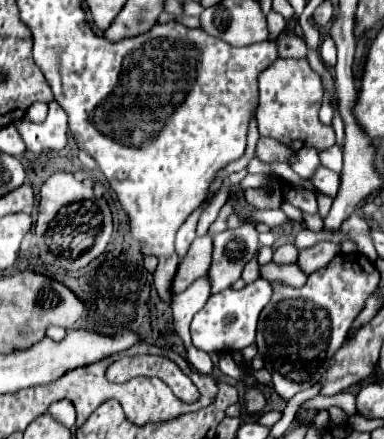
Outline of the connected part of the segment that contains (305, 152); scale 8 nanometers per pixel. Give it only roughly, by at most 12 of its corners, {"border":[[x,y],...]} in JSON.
{"border":[[303,147],[289,161],[295,173],[309,181],[319,165],[317,149]]}

